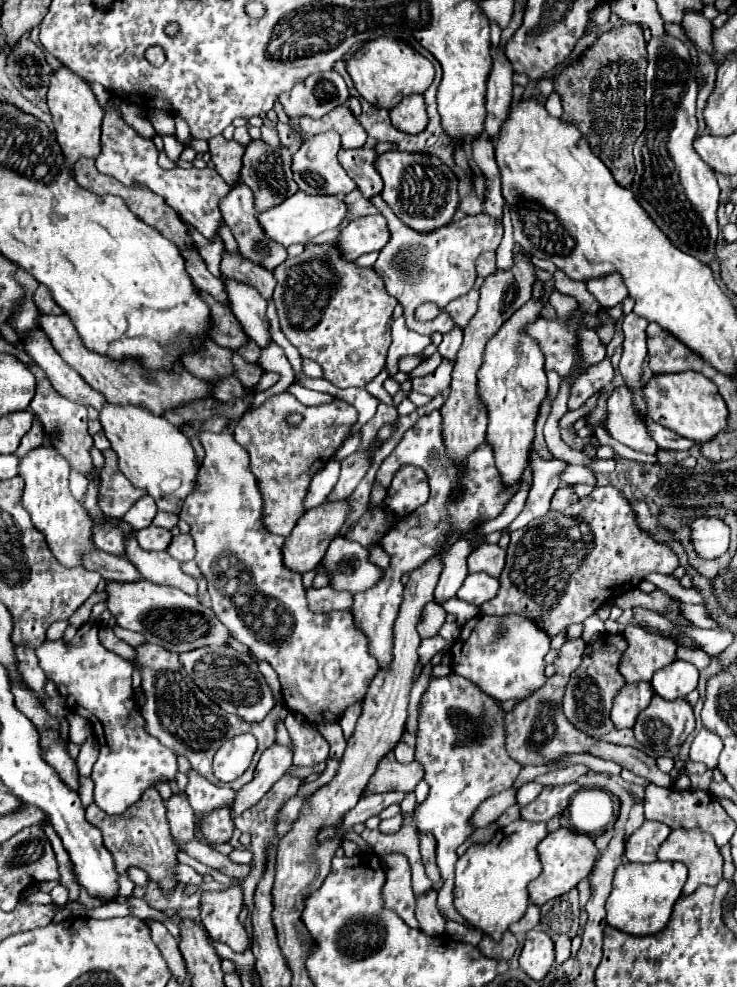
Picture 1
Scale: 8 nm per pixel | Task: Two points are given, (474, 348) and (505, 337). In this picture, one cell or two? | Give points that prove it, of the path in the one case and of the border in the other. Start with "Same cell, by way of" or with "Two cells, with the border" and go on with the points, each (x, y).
Two cells, with the border (477, 376), (479, 367), (482, 367), (483, 355), (490, 338), (495, 336), (496, 332), (503, 326), (503, 323), (516, 312)

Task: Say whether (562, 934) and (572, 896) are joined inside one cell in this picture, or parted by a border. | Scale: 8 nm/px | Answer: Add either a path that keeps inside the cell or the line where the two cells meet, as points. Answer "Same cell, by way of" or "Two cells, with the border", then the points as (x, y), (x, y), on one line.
Same cell, by way of (574, 916)

